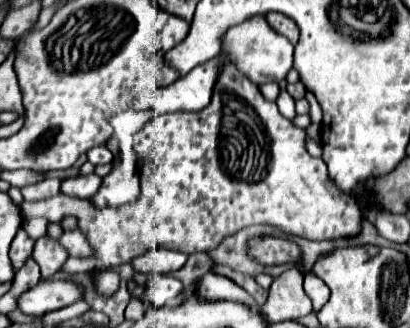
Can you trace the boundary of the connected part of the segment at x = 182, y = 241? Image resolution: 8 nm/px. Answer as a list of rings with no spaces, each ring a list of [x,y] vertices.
[[[221,57],[223,65],[225,65],[225,73],[221,73],[221,77],[217,79],[217,89],[213,89],[213,101],[199,113],[185,113],[185,111],[179,111],[179,113],[165,113],[165,115],[157,115],[143,131],[139,131],[135,135],[135,151],[139,155],[139,175],[141,175],[141,193],[139,197],[133,201],[133,203],[127,203],[127,205],[121,205],[121,207],[103,207],[99,209],[97,205],[93,205],[91,199],[73,199],[73,197],[67,197],[67,195],[57,195],[57,197],[51,197],[51,199],[45,199],[45,201],[35,201],[35,203],[21,203],[21,209],[23,209],[23,215],[25,219],[31,219],[31,217],[47,217],[49,222],[60,222],[67,215],[73,215],[77,217],[79,221],[79,227],[81,231],[85,233],[91,249],[93,249],[93,255],[91,257],[69,257],[63,265],[63,271],[67,273],[85,273],[85,271],[101,271],[101,269],[109,269],[109,267],[117,267],[121,263],[129,263],[133,257],[137,255],[143,255],[147,253],[149,249],[153,247],[167,247],[167,249],[177,249],[177,251],[183,251],[187,255],[191,253],[199,253],[199,251],[207,251],[207,249],[213,249],[217,247],[227,235],[235,233],[237,229],[241,227],[247,227],[247,225],[255,225],[255,223],[261,223],[261,225],[273,225],[273,227],[279,227],[283,229],[285,233],[289,235],[297,235],[297,237],[303,237],[303,239],[311,239],[311,241],[331,241],[331,239],[349,239],[349,237],[355,237],[361,233],[361,221],[363,221],[363,213],[357,205],[357,201],[353,201],[353,197],[349,193],[341,193],[341,189],[335,185],[335,181],[329,177],[327,173],[327,165],[323,159],[313,159],[307,149],[305,149],[305,131],[295,127],[289,119],[285,119],[277,105],[271,103],[271,101],[265,101],[265,97],[261,97],[261,91],[257,85],[253,85],[251,81],[247,81],[247,77],[241,77],[241,73],[237,73],[237,69],[233,67],[233,63],[229,63],[225,57]]]

